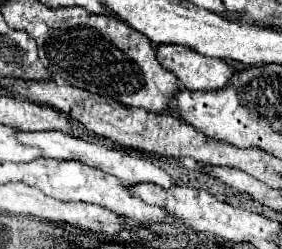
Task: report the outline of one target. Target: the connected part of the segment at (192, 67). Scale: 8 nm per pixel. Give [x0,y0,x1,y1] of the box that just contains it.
[157,45,235,91]

